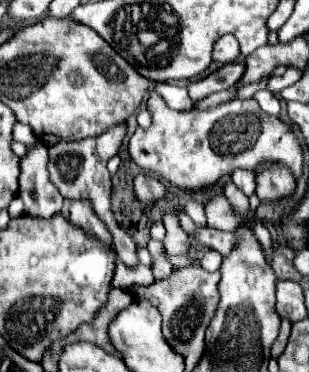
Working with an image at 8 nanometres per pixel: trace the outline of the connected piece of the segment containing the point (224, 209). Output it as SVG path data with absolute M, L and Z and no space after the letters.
M216 196L216 198L210 198L206 204L206 218L208 218L208 224L216 230L236 232L242 226L252 230L256 214L254 214L254 210L248 210L246 216L240 216L232 208L232 204L228 204L228 200L224 196Z

